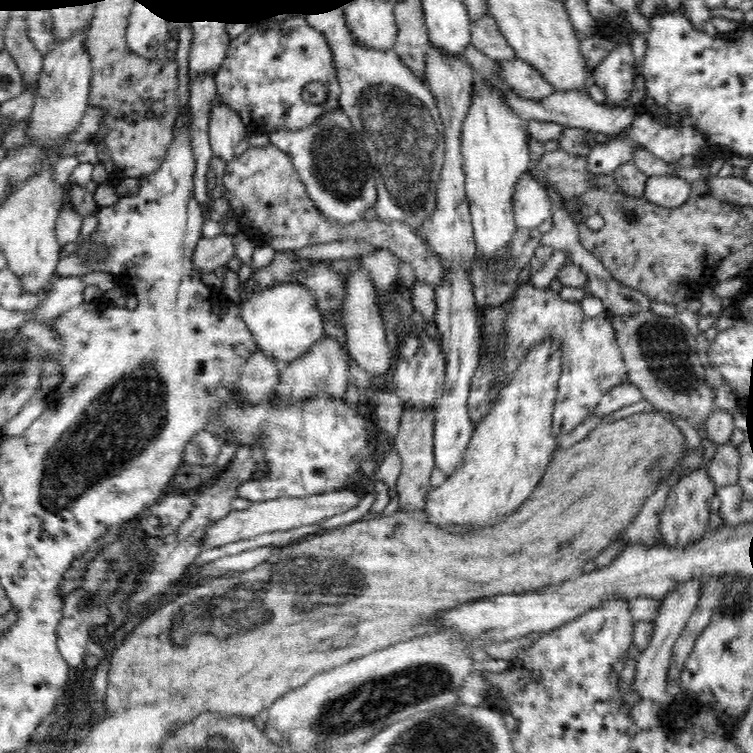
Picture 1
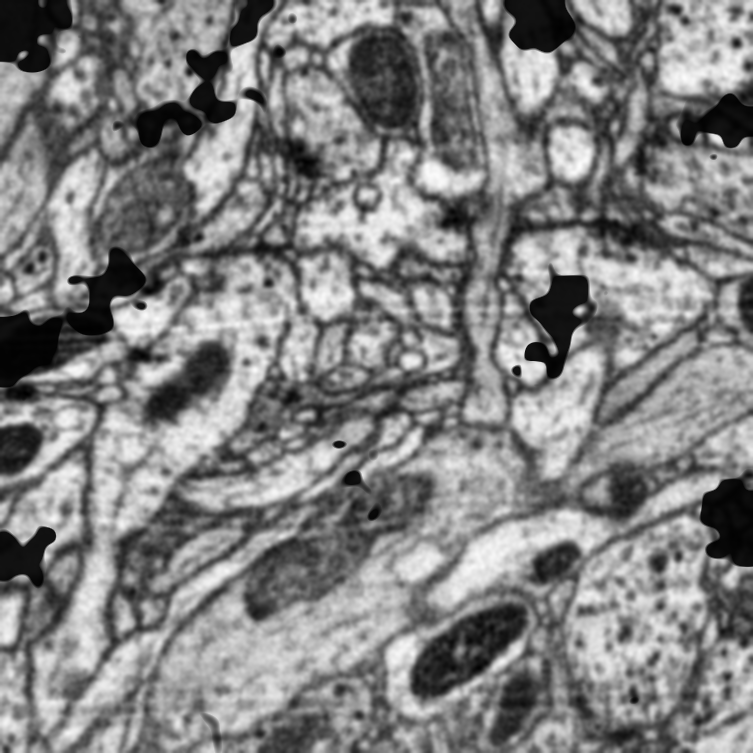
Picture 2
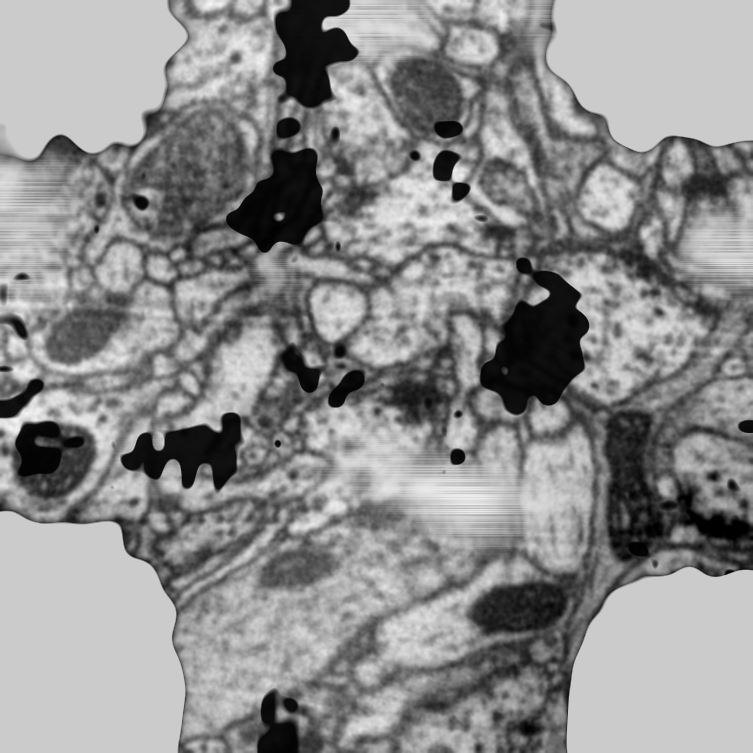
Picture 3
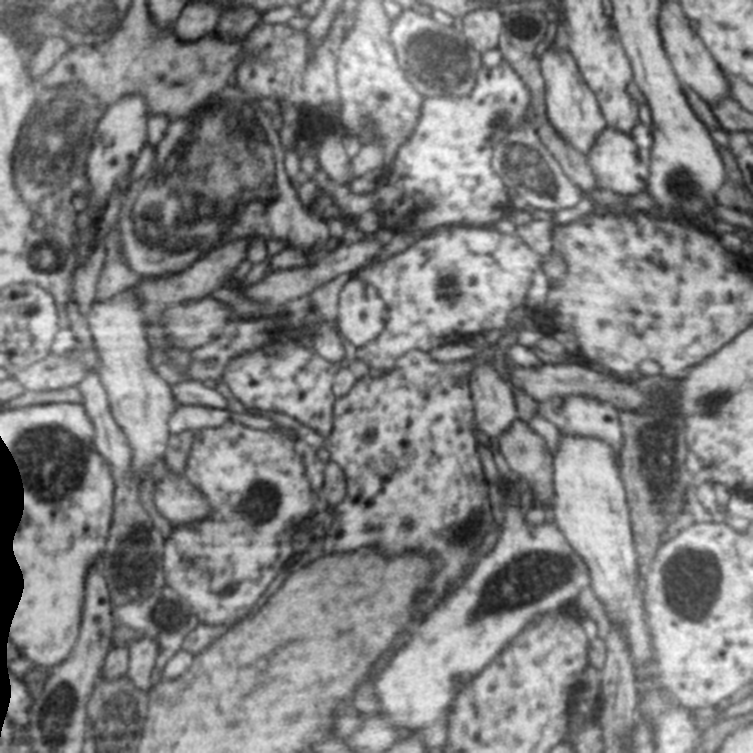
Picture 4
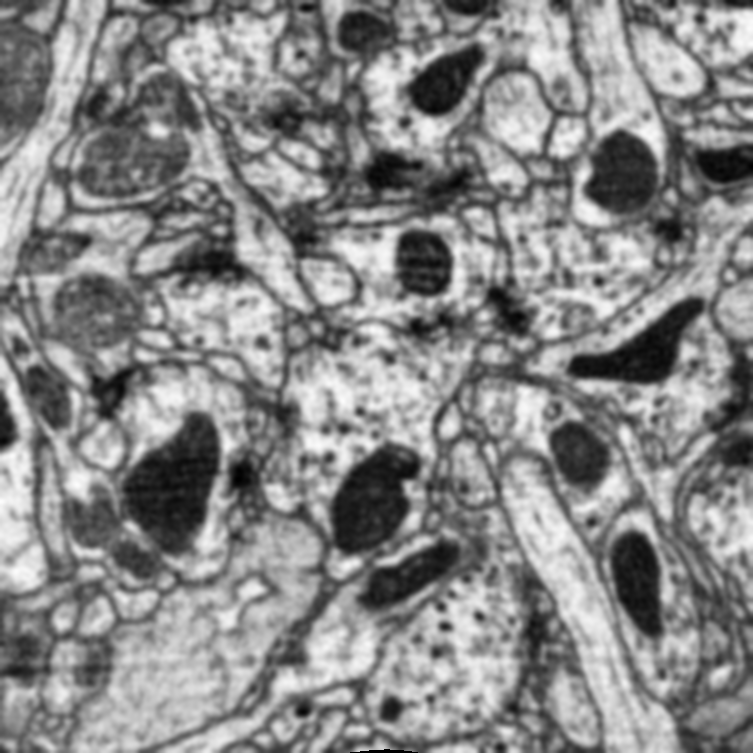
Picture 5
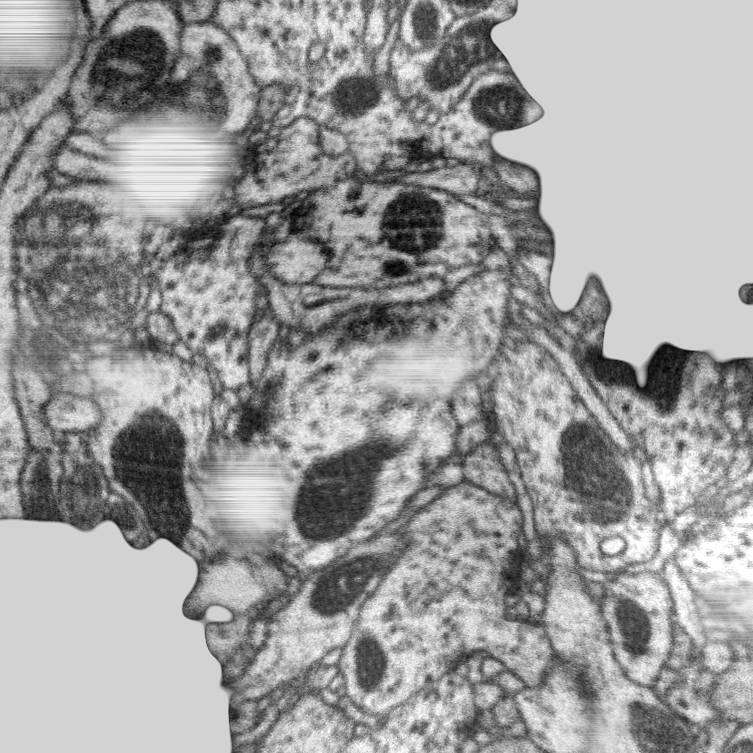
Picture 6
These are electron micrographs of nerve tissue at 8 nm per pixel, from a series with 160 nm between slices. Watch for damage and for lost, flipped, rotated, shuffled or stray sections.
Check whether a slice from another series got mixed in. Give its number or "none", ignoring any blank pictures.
none

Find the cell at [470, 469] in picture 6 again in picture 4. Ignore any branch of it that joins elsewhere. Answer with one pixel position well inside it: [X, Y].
[528, 457]

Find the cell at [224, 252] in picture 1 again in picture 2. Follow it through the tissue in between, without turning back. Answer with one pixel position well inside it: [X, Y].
[246, 204]

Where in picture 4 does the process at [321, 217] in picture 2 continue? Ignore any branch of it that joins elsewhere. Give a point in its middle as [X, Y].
[442, 179]

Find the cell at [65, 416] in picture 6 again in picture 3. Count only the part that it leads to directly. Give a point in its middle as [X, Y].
[291, 479]

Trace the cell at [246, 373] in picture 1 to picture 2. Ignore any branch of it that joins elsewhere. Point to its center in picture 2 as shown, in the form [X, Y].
[298, 348]

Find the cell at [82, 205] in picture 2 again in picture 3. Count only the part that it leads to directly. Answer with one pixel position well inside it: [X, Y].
[124, 264]

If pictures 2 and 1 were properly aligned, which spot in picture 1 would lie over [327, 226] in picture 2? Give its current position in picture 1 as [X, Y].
[273, 282]

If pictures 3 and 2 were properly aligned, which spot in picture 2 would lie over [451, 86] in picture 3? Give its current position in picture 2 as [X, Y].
[399, 42]

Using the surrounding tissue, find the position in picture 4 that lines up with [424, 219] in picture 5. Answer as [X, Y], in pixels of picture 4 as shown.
[455, 236]

